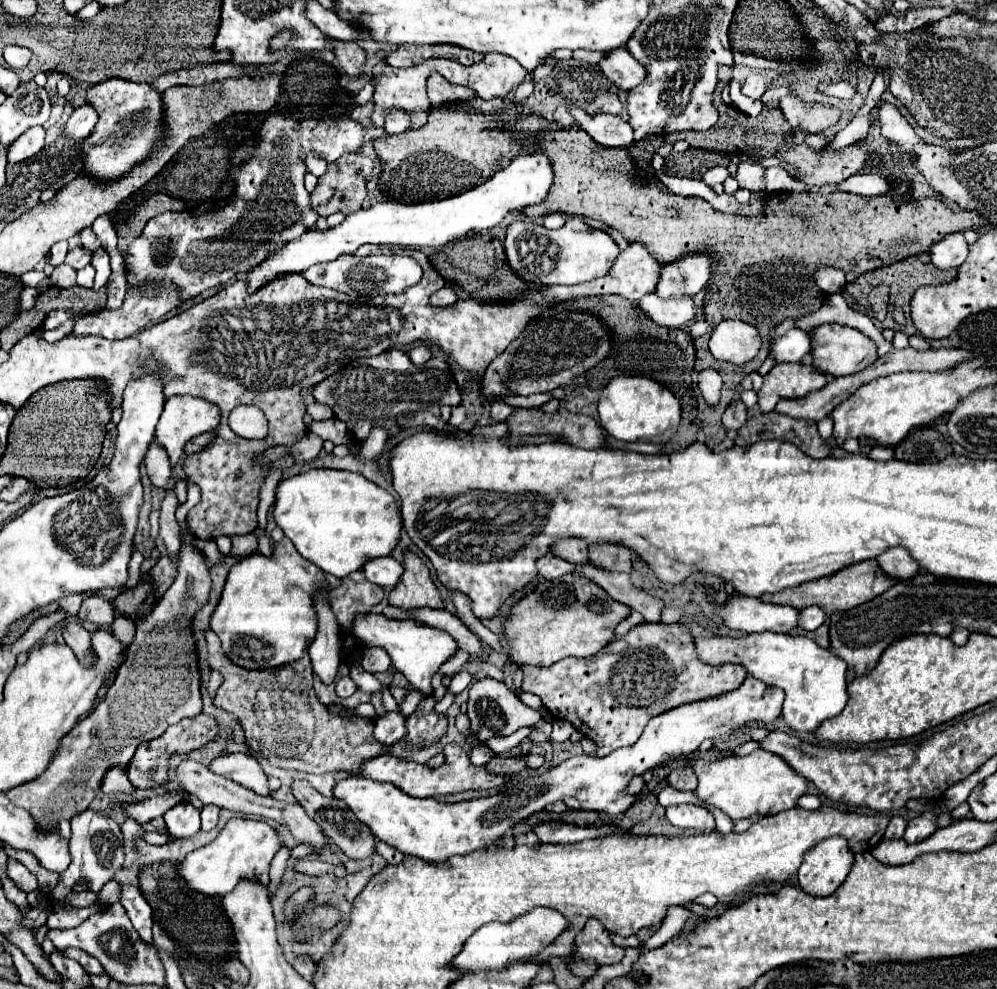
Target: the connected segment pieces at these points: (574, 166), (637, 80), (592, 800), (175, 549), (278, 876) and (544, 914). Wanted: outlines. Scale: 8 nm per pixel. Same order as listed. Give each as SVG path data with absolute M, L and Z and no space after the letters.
M583 129L569 131L553 131L549 133L549 143L541 147L553 159L555 181L549 191L545 203L537 207L523 209L531 219L543 217L547 213L565 213L597 219L606 226L617 229L627 241L637 241L647 247L647 251L659 261L669 263L683 255L685 251L713 251L721 255L721 267L713 271L709 283L717 283L719 291L707 295L705 303L705 319L713 325L725 319L741 319L759 329L763 337L781 323L783 319L799 319L807 313L817 311L825 303L823 291L819 291L813 283L813 271L819 265L839 267L847 273L847 283L857 279L859 275L879 269L885 265L893 265L905 257L917 255L921 251L929 251L933 243L937 243L947 233L957 233L965 229L981 227L979 215L969 211L951 211L937 199L921 199L899 203L887 195L877 197L861 197L853 193L833 193L827 197L811 195L811 193L779 193L771 195L771 203L767 211L759 219L745 217L729 217L715 211L701 197L681 197L667 189L661 181L641 181L633 173L633 163L625 149L611 149L595 143Z
M627 49L611 51L599 63L599 67L613 85L617 85L619 89L625 89L625 91L631 91L637 85L641 85L645 81L645 73L647 73L645 67Z
M747 677L743 681L743 685L737 687L735 691L727 691L723 695L715 695L715 697L709 697L709 699L703 699L703 701L685 703L681 707L675 707L671 711L665 711L665 713L653 717L647 723L647 727L645 727L643 735L639 737L639 741L635 745L631 745L631 747L617 749L607 757L593 757L593 755L571 757L571 759L563 761L561 765L553 767L547 773L531 775L527 779L513 781L501 793L497 793L493 797L487 797L487 799L469 799L469 801L459 801L459 803L441 803L437 799L415 799L415 797L405 795L403 791L399 791L391 783L373 781L373 779L365 779L365 777L349 777L349 779L337 783L333 787L333 797L345 801L349 805L349 809L357 815L357 819L363 821L377 835L377 839L389 843L397 851L401 851L405 855L419 857L419 859L429 861L429 863L443 863L453 855L469 855L473 851L483 851L489 845L499 843L499 839L503 839L507 829L513 829L517 823L521 823L529 815L535 815L535 813L543 811L547 805L551 805L555 801L565 801L565 805L569 809L587 809L587 811L599 811L599 813L605 811L609 815L625 813L631 807L631 803L635 801L635 795L625 795L623 793L631 777L635 777L637 773L645 773L647 769L667 761L669 757L677 757L677 755L683 755L683 753L693 753L705 739L731 737L737 731L745 729L749 723L765 723L765 725L773 723L781 715L783 699L785 699L785 693L781 689L769 687L769 685L761 683L759 679Z
M171 485L171 491L167 491L165 499L163 499L163 507L161 507L161 517L159 517L159 535L167 547L167 553L171 557L171 561L177 561L177 555L179 555L179 547L181 547L181 541L179 541L179 525L177 525L177 519L175 519L175 511L177 511L177 497L173 493L173 485Z
M283 847L283 851L279 851L279 853L275 855L273 863L271 863L271 883L269 883L269 887L267 887L271 899L275 897L275 891L277 891L277 887L281 885L283 873L285 873L285 869L287 869L287 861L289 861L289 849Z
M535 907L525 915L515 917L509 923L487 923L465 943L463 951L451 961L451 969L463 973L481 973L481 971L501 971L507 969L511 961L523 961L537 957L545 947L549 947L563 931L569 929L569 921L555 909Z

